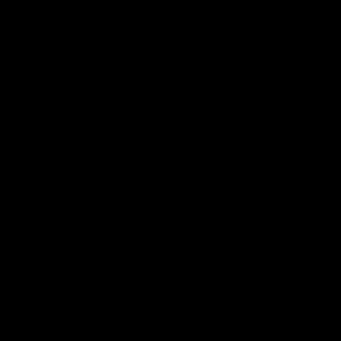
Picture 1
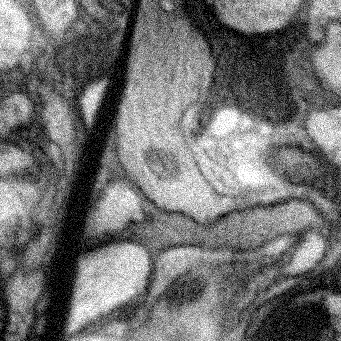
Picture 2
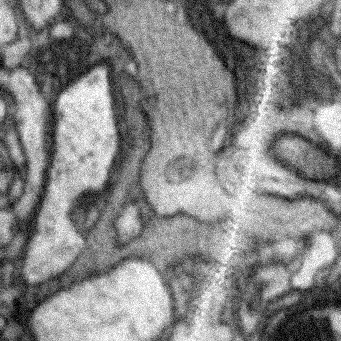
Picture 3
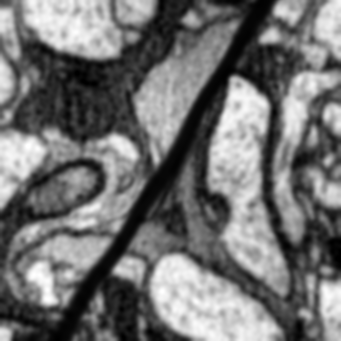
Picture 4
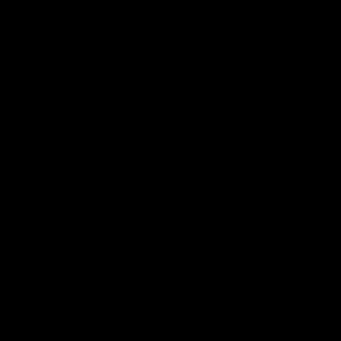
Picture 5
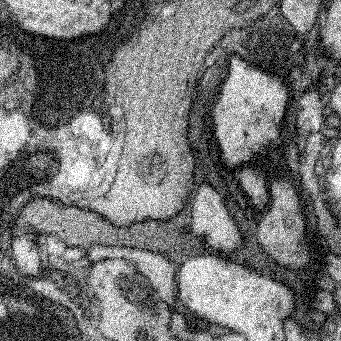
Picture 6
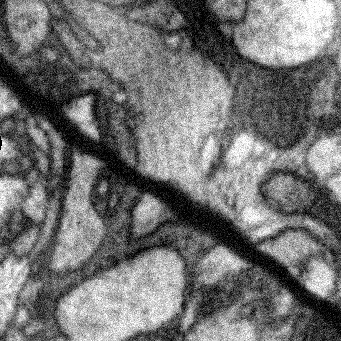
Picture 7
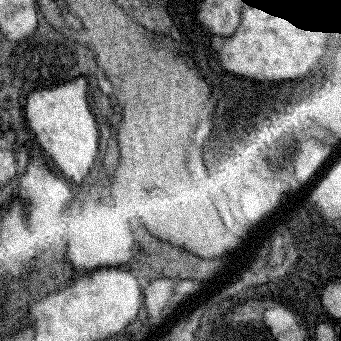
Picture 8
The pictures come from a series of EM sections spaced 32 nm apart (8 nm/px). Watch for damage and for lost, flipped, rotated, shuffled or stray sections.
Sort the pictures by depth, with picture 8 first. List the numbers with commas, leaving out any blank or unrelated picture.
8, 6, 2, 7, 3, 4

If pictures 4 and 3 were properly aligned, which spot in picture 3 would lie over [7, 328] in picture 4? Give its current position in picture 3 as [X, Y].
[337, 315]

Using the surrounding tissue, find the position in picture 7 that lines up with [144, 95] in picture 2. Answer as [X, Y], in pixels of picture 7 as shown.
[163, 122]

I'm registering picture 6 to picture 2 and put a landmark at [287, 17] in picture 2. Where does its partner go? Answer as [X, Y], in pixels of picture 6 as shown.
[21, 19]

